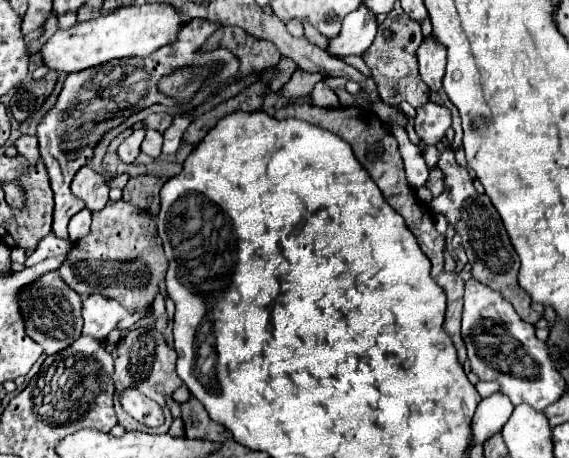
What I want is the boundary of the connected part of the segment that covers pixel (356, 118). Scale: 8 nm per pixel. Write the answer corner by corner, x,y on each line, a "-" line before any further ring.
289,104
281,110
277,110
277,118
297,118
297,120
305,120
309,124
315,124
319,128
331,130
333,134
341,136
345,142
351,144
357,160
367,168
367,172
371,174
371,178
375,180
375,184
379,186
379,190
383,192
387,204
397,210
403,218
407,228
415,234
421,250
425,252
425,256
431,260
431,276
433,280
445,290
447,294
447,314
445,314
445,322
443,322
443,330
449,334
449,338
453,340
455,348
457,348
457,358
461,362
467,360
465,354
465,344
461,338
461,308
463,308
463,280
457,274
445,274
443,272
443,248
445,248
445,238
443,234
439,234
433,226
433,212
429,212
427,206
419,206
419,202
413,196
413,190
409,188
407,180
405,180
405,170
403,170
403,160
399,156
397,150
397,140
395,136
389,132
387,126
383,126
379,122
379,118
373,116
371,110
363,110
363,108
355,108
355,106
343,106
343,108
319,108
315,104

